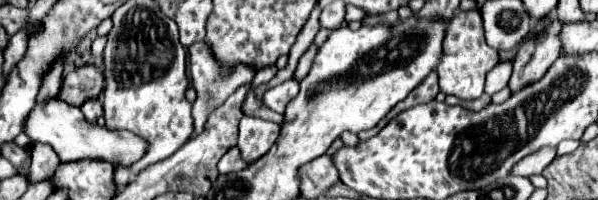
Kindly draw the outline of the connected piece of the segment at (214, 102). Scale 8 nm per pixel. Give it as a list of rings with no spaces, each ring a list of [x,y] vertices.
[[[197,42],[189,48],[189,62],[191,62],[191,80],[193,80],[193,88],[197,90],[197,100],[193,104],[193,120],[195,120],[195,130],[193,136],[201,134],[203,124],[207,120],[207,116],[219,108],[239,86],[249,84],[255,76],[255,66],[245,66],[245,64],[237,64],[237,66],[221,66],[221,62],[217,62],[217,58],[213,58],[213,50],[209,50],[207,42]]]

